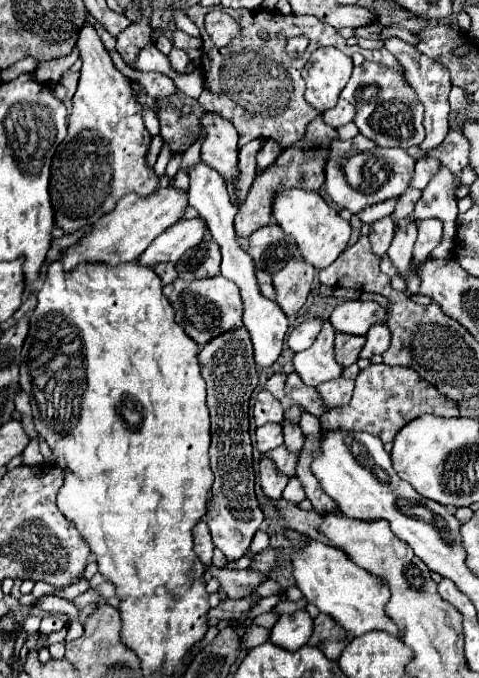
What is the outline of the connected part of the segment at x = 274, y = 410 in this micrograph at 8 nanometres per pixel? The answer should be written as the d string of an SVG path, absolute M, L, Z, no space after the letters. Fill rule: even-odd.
M259 391L257 399L255 399L255 407L253 407L253 417L255 417L257 427L261 427L265 423L281 423L283 407L269 391Z

